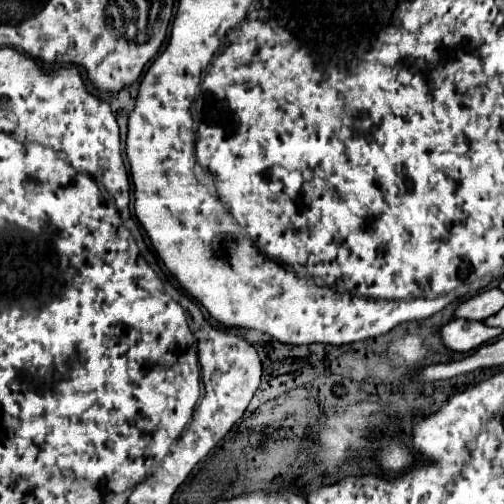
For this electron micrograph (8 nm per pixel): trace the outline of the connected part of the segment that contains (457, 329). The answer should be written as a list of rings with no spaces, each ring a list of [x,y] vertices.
[[[453,319],[441,329],[441,339],[445,347],[453,351],[471,351],[487,341],[493,341],[499,337],[503,331],[497,327],[489,327],[483,321],[467,321],[467,319]]]

